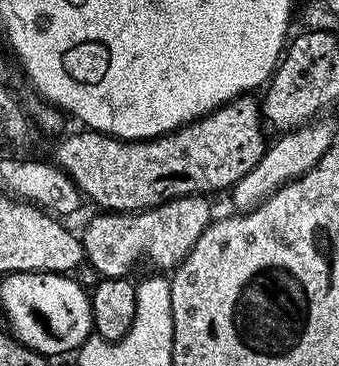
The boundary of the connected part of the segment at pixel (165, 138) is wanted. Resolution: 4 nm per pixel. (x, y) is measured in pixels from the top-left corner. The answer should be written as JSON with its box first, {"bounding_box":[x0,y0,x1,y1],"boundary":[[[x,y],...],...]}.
{"bounding_box":[51,96,267,212],"boundary":[[[253,96],[232,98],[225,105],[217,107],[210,114],[196,118],[170,134],[160,134],[158,138],[144,138],[131,142],[127,138],[112,138],[110,134],[100,134],[97,130],[78,129],[78,134],[69,134],[57,142],[51,155],[60,170],[66,170],[73,183],[105,212],[136,212],[150,210],[169,202],[173,198],[190,196],[213,196],[216,190],[228,191],[265,155],[267,137],[263,125],[263,115],[258,99]]]}

